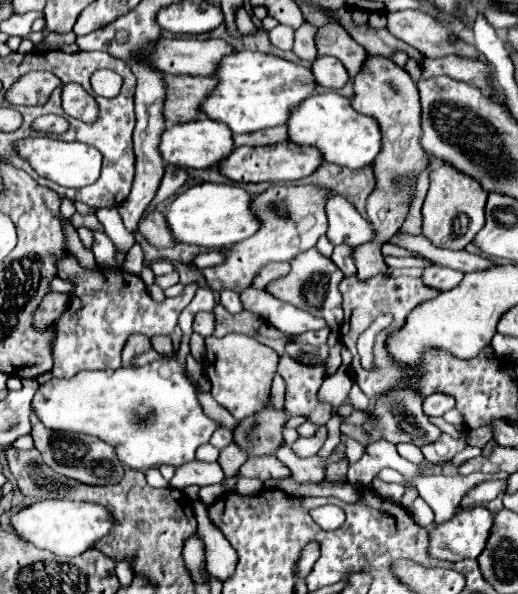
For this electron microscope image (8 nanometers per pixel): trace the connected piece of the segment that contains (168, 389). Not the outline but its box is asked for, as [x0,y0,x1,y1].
[31,337,220,471]

